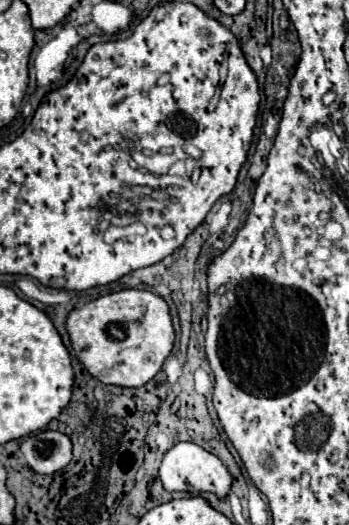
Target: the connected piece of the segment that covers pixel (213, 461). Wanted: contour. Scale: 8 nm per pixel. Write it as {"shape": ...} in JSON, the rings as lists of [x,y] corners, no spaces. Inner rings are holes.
{"shape":[[[178,443],[174,445],[162,459],[160,463],[160,479],[166,491],[184,491],[192,495],[200,493],[214,493],[218,499],[224,499],[230,493],[232,477],[224,463],[214,457],[212,453],[204,451],[196,443]]]}

